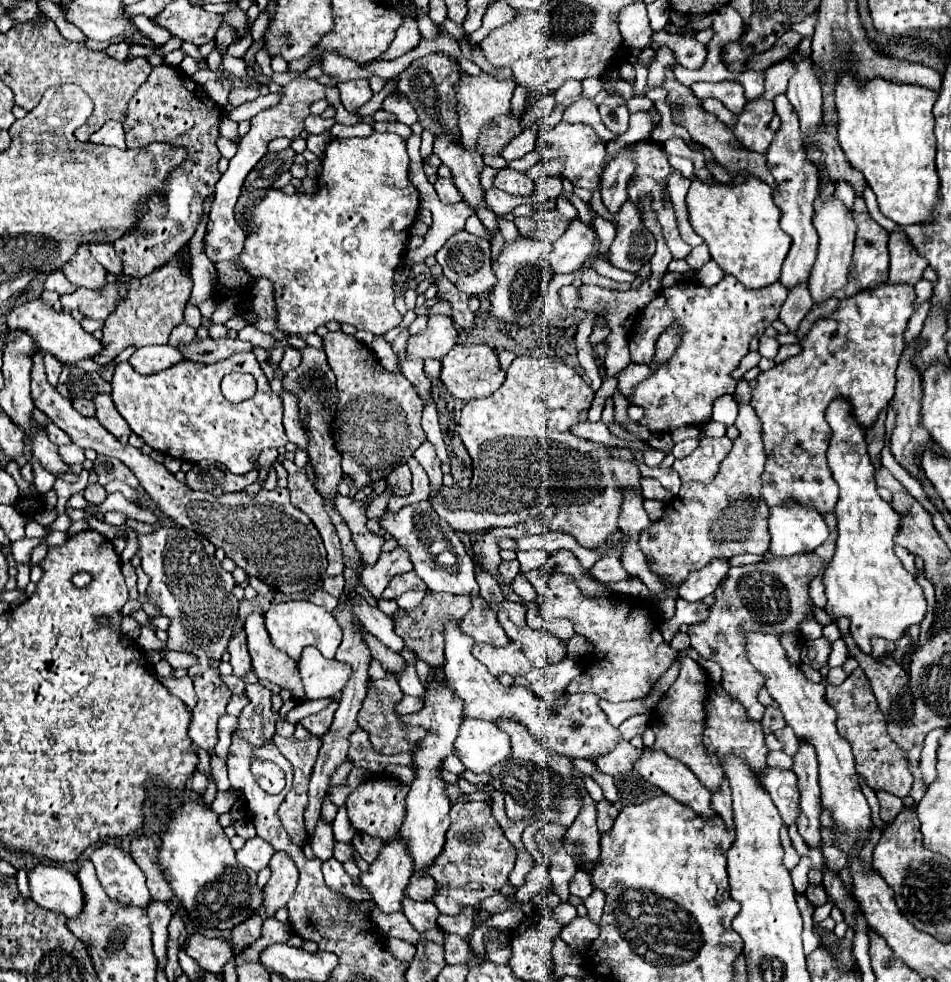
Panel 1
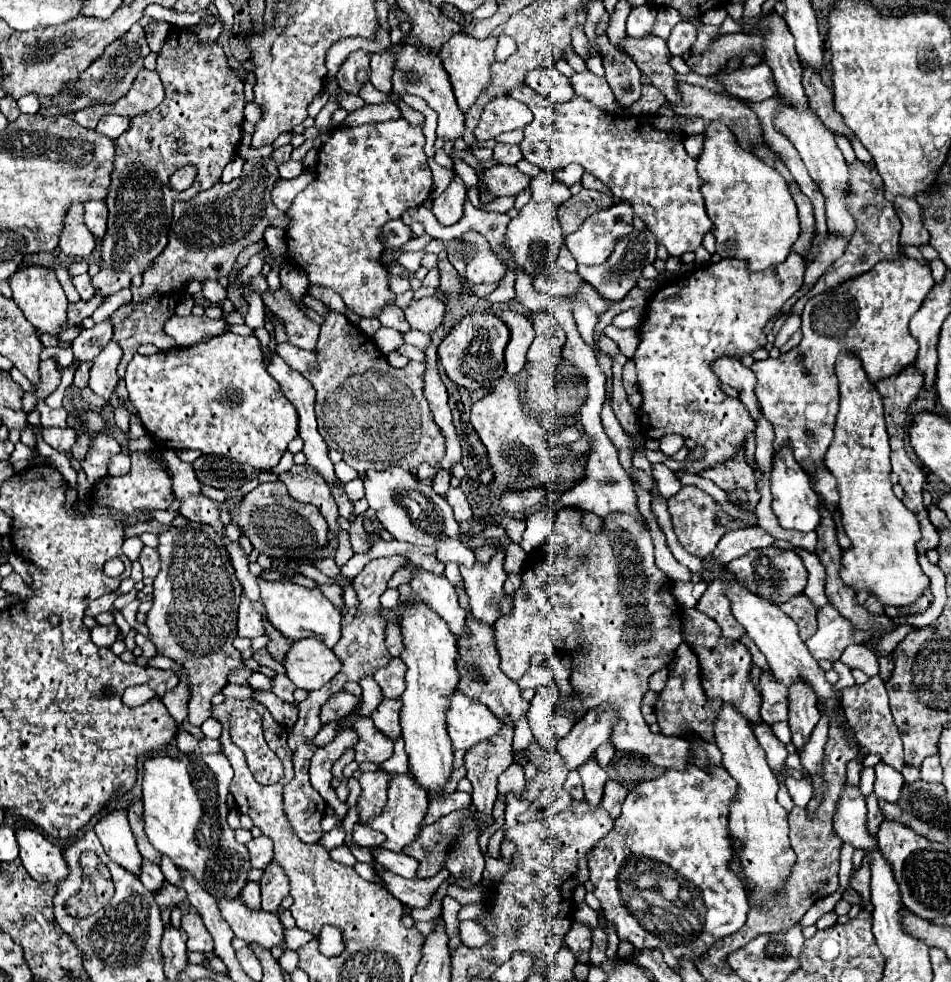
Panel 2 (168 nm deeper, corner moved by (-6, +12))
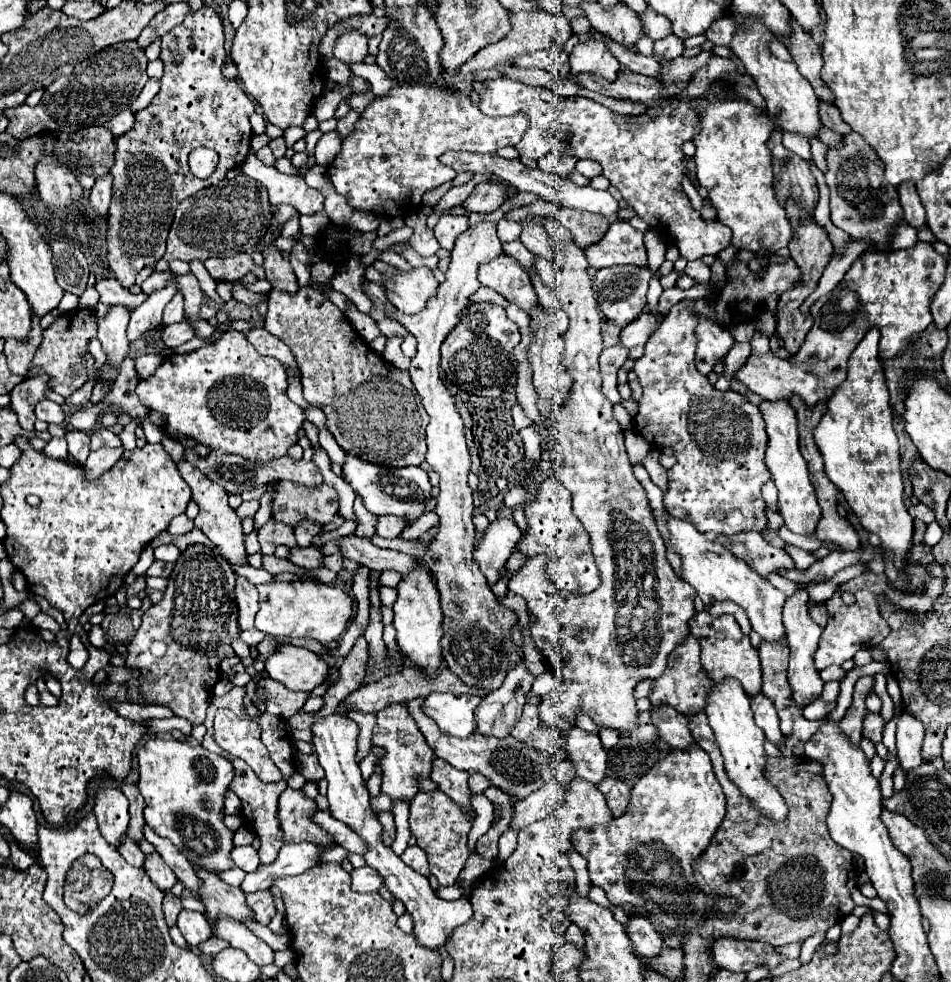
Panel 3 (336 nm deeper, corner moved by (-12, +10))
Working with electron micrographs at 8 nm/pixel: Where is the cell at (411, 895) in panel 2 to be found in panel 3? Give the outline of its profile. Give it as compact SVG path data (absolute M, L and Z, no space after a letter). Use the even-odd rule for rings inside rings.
M363 866L351 872L351 886L357 892L379 892L385 888L385 880L377 874L377 870Z

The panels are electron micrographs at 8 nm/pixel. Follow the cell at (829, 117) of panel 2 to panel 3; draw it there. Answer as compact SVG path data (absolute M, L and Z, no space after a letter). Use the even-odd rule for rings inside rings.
M797 26L797 34L793 34L793 46L789 48L789 52L791 52L793 62L797 64L799 72L813 86L817 98L825 104L835 104L831 90L827 88L827 84L821 78L821 68L823 68L821 50L809 34L801 34L801 26Z

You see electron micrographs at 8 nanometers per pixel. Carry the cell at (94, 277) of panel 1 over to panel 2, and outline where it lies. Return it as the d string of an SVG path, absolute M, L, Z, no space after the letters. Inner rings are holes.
M73 204L63 220L63 232L59 234L59 250L67 256L89 256L95 248L95 238L83 222L83 204Z

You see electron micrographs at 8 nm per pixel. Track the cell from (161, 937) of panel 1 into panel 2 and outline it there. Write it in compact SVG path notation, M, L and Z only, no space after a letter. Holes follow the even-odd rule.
M143 860L143 868L141 868L141 874L139 874L139 880L143 882L145 888L149 888L151 892L155 892L165 882L165 876L161 874L159 866L151 864L151 860Z

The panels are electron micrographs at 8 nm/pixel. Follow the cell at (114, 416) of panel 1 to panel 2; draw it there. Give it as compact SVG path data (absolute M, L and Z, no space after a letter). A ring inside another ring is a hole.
M109 340L109 344L101 350L101 354L93 360L93 368L91 368L91 380L89 380L89 388L103 396L105 400L109 400L111 392L115 390L117 384L117 366L121 362L123 350L119 348L119 344L115 344L113 340Z

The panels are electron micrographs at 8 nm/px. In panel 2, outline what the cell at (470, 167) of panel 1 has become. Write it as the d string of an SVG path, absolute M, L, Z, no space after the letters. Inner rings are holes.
M403 40L401 50L397 54L395 66L393 66L393 76L391 76L391 84L393 84L393 92L395 94L413 94L423 98L437 114L439 114L439 124L437 124L437 136L443 140L459 140L461 132L463 132L463 112L459 112L459 106L455 102L453 90L451 90L451 82L447 72L443 70L441 58L437 54L433 54L427 46L421 44L409 44L407 40Z

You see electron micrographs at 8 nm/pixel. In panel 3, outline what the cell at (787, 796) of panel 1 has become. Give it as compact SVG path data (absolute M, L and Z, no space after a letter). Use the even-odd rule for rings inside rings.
M757 694L751 698L751 708L755 712L757 726L765 732L765 738L777 748L785 746L787 740L779 730L779 716L777 710L773 710L773 702L769 702L769 698L765 698L763 694Z

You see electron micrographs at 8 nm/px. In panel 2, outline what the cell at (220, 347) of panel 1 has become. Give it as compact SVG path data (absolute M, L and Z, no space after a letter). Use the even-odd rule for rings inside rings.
M171 316L171 320L167 320L165 328L167 336L171 336L179 348L187 348L197 344L201 338L205 338L207 334L219 336L227 330L227 324L223 320L209 320L207 316Z

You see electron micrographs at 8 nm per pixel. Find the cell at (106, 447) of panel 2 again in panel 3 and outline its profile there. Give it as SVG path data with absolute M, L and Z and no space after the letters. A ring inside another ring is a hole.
M99 428L91 434L91 450L99 450L99 448L119 448L121 440L119 436L109 430L109 428Z

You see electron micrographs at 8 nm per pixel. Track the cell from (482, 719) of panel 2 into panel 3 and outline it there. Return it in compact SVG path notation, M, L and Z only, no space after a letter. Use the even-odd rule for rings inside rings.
M433 692L425 698L423 710L429 714L437 726L451 736L457 738L469 738L477 732L477 722L475 722L475 708L479 706L481 696L475 694L449 694L449 692Z

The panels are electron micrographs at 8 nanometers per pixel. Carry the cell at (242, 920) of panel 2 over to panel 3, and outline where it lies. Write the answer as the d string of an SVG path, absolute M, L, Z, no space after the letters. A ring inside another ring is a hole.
M197 870L201 882L205 882L205 898L201 900L207 916L217 922L219 914L235 918L239 922L253 922L253 910L247 904L245 892L241 888L225 884L219 876L205 870Z

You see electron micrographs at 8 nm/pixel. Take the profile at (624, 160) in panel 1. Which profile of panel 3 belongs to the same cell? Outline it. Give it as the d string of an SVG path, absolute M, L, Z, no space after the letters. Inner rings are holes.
M615 220L605 236L583 248L589 266L607 268L609 264L647 264L647 254L643 246L643 232L633 228L627 220Z

